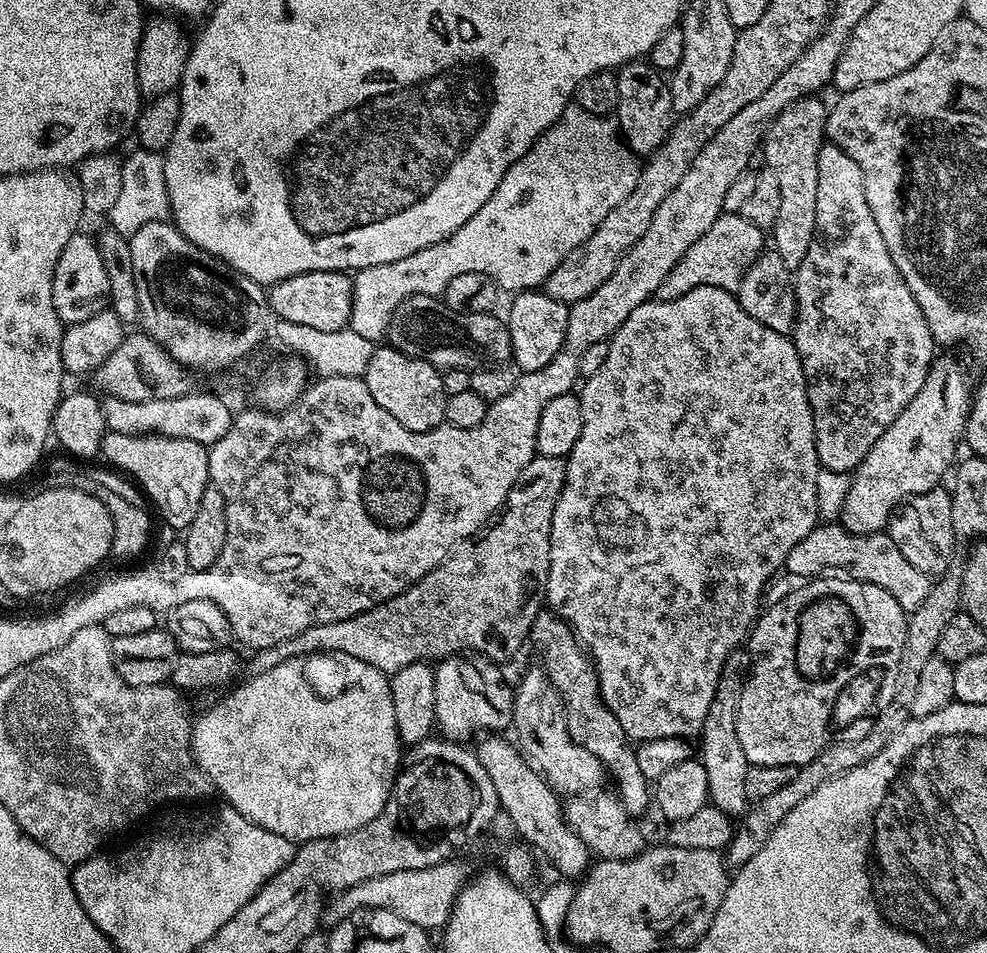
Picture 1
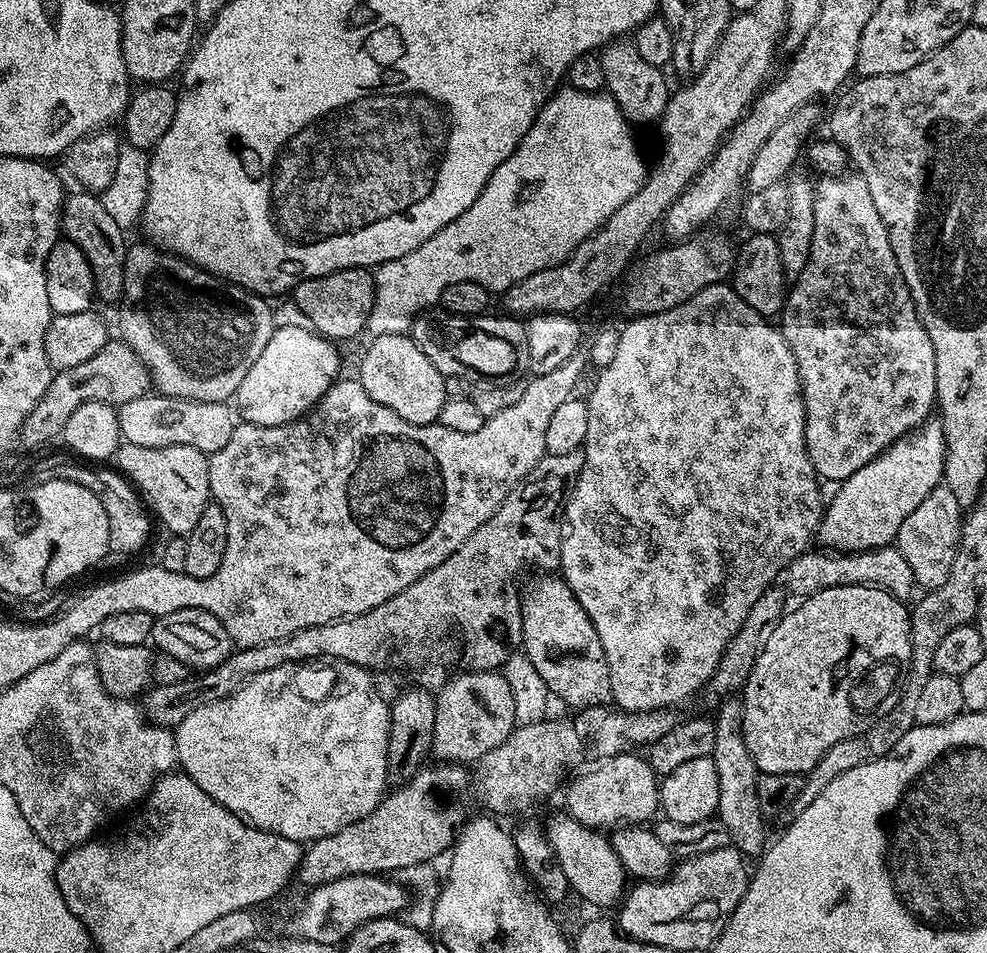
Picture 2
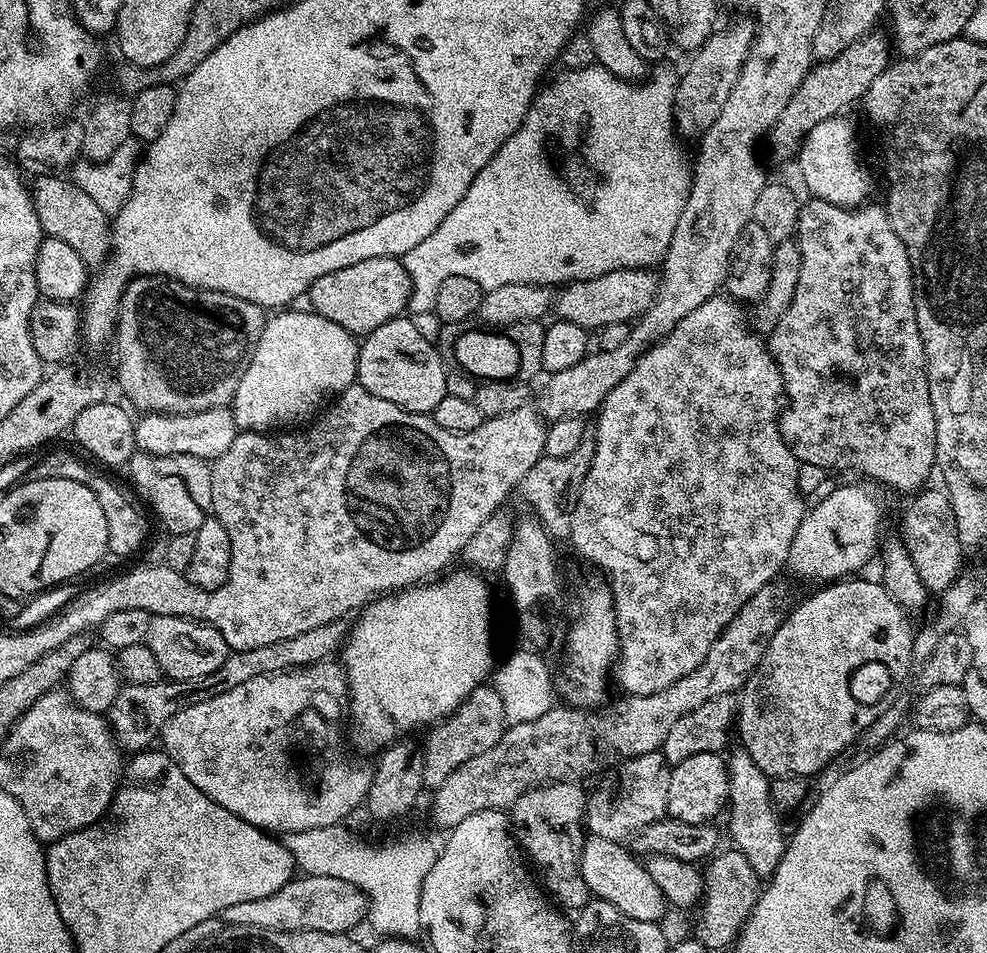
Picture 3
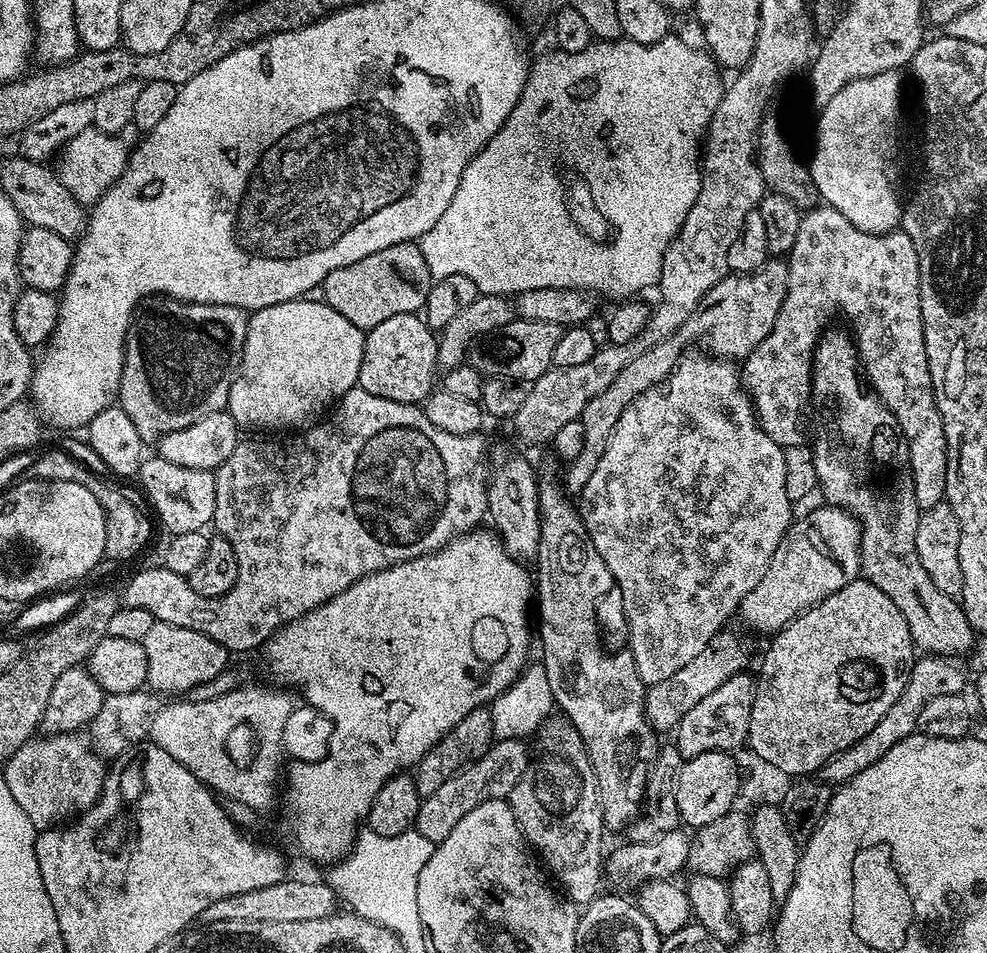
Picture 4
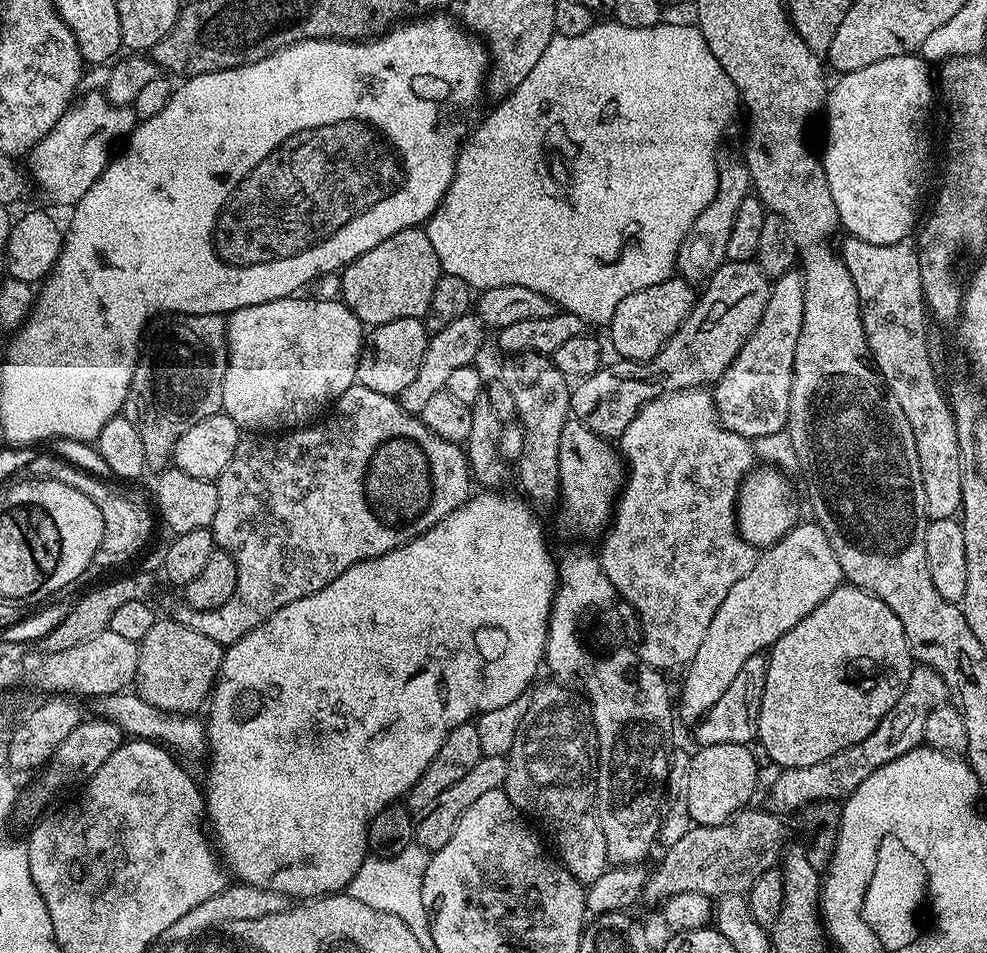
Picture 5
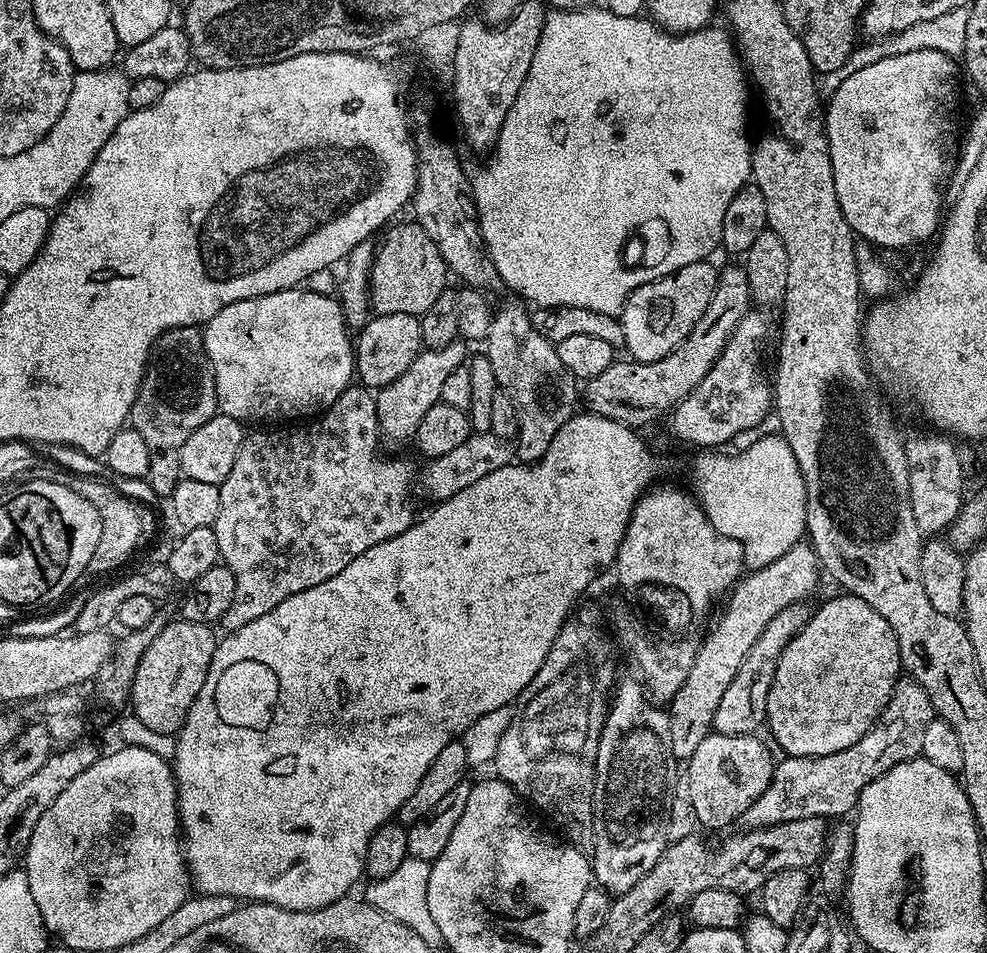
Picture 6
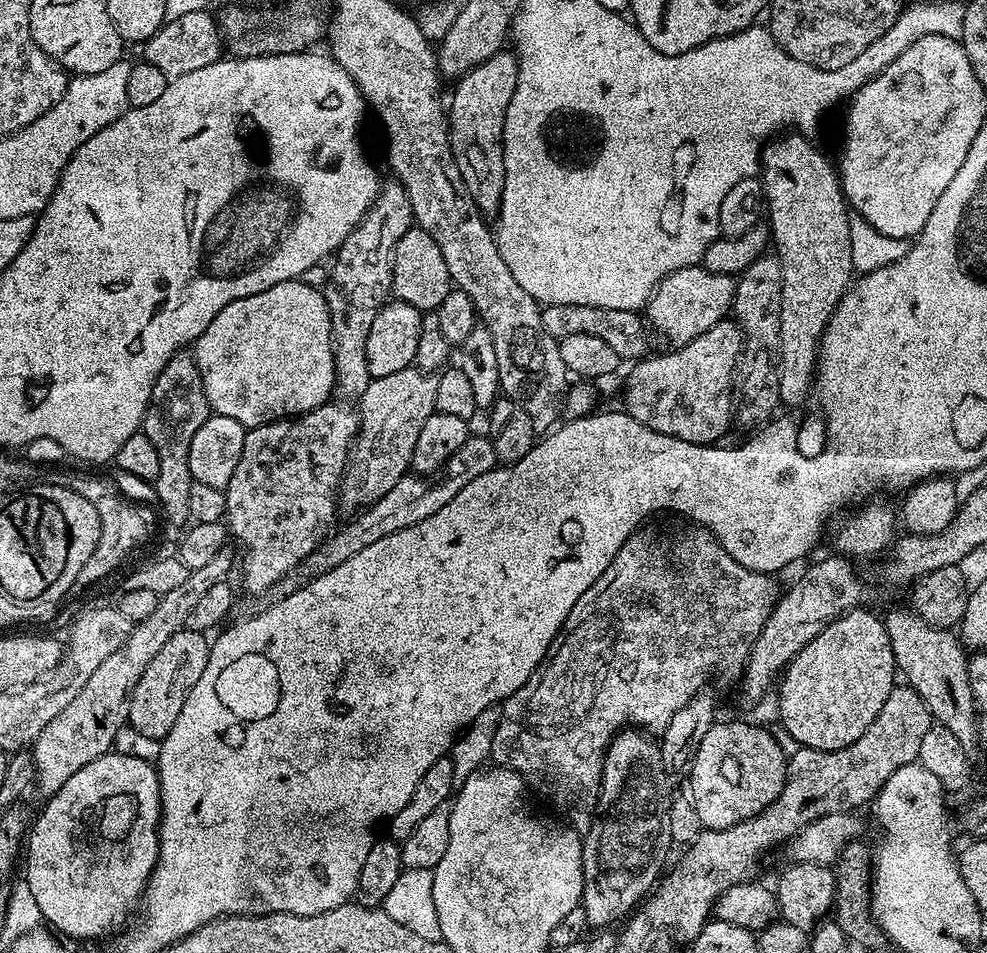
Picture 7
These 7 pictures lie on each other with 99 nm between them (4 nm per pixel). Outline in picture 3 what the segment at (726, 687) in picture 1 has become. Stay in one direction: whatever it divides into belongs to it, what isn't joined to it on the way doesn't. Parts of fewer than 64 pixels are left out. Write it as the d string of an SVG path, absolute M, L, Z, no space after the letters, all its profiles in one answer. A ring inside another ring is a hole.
M743 746L734 748L726 756L728 766L728 802L726 805L728 832L732 835L733 842L736 843L733 844L735 851L743 854L746 862L750 862L750 866L754 866L757 876L771 878L778 870L778 864L782 862L786 851L786 832L784 836L784 828L780 825L782 817L777 812L776 807L772 805L772 789L769 776L756 765L754 758L750 758L750 754Z

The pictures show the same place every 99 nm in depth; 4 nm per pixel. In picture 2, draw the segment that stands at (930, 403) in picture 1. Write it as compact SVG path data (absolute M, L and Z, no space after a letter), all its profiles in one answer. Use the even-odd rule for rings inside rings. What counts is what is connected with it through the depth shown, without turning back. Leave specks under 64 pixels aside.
M929 418L903 440L896 440L885 452L875 456L862 470L854 470L850 478L839 481L840 489L834 500L823 509L818 525L818 540L825 549L834 552L865 552L871 548L887 548L898 534L898 526L902 526L902 518L910 514L910 510L918 507L922 498L930 494L930 490L941 487L944 479L944 455L946 442L939 419Z

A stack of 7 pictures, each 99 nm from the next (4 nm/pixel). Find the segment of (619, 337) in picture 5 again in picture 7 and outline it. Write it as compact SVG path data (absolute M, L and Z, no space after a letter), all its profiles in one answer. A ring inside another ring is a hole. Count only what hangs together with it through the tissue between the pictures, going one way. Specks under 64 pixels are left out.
M703 266L680 268L652 291L646 305L646 320L651 331L655 335L657 332L662 339L669 340L669 345L688 344L698 338L698 334L706 334L710 326L714 326L732 312L732 299L735 296L736 280L733 277L714 274Z

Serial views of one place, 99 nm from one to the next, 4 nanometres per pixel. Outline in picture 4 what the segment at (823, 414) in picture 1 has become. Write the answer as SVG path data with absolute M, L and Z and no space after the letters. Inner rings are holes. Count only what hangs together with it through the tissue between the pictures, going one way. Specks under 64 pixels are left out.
M816 206L809 209L801 219L798 238L794 238L794 246L790 255L787 257L788 262L788 281L786 282L786 298L782 298L782 310L778 310L778 318L774 322L774 330L758 342L754 351L745 356L742 361L742 383L752 399L752 406L756 410L756 420L760 423L760 428L767 434L775 444L784 446L789 443L788 423L796 416L796 404L807 405L810 400L812 391L812 355L816 349L820 336L829 327L828 315L831 314L832 308L844 312L846 319L852 323L850 327L851 335L856 341L856 355L860 357L860 367L867 383L873 392L879 396L880 401L887 406L898 418L898 426L908 443L908 453L910 454L910 466L912 467L912 482L914 484L914 494L918 498L920 509L933 508L938 506L944 500L944 491L946 490L946 470L948 469L948 443L946 442L946 430L942 426L942 414L936 405L934 390L932 389L932 379L930 378L930 366L926 362L926 346L924 345L924 327L922 326L922 306L920 305L920 275L918 274L918 254L914 242L902 230L895 232L883 232L882 235L870 234L855 228L845 216L838 214L838 210L827 206Z

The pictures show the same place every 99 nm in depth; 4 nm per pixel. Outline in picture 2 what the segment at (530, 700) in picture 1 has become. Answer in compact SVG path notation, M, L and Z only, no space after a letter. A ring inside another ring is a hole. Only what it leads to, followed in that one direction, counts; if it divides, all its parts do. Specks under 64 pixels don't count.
M630 751L617 756L606 756L593 763L591 768L592 772L577 771L577 776L573 775L567 781L568 793L564 796L563 807L569 816L582 822L582 826L597 830L612 830L617 826L640 826L657 815L660 807L658 777L643 755Z

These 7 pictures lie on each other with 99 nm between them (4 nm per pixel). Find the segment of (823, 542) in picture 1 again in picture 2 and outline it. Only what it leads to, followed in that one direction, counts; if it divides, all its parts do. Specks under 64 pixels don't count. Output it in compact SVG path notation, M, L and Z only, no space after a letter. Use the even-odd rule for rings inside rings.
M894 546L887 548L871 548L865 552L834 552L831 550L809 550L796 559L790 561L785 568L774 578L774 582L764 593L758 598L758 602L754 602L754 606L750 610L750 614L746 614L746 618L742 622L742 626L738 630L738 634L734 634L734 638L726 646L726 650L721 654L718 666L714 670L710 681L710 689L717 698L728 698L733 694L739 693L743 689L744 684L748 681L750 670L754 666L754 662L760 653L760 647L764 645L764 639L768 637L772 627L783 618L783 616L791 612L806 598L810 598L814 594L818 594L822 590L830 590L834 586L854 586L855 584L867 584L874 588L884 588L891 596L897 596L898 599L908 602L913 599L912 588L917 587L914 574L910 570L906 558L902 558L902 554Z

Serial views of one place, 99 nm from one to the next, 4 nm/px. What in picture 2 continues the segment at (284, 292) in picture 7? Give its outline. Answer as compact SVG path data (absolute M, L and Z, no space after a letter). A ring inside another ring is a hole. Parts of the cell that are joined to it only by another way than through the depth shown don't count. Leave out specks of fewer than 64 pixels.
M286 326L273 331L270 342L266 342L266 350L258 354L258 362L250 366L246 378L242 378L242 386L234 397L238 405L238 416L243 423L254 426L282 426L299 420L309 410L316 407L328 392L328 387L335 384L340 372L340 352L333 341L327 340L319 332L313 332L311 327L299 328Z

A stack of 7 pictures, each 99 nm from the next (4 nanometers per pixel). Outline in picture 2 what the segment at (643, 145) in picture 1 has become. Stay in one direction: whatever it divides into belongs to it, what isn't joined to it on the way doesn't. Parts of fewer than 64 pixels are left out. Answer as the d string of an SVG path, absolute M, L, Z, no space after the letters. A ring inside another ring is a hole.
M624 38L604 45L599 49L598 55L602 62L604 88L607 95L616 99L616 105L620 107L624 117L636 126L655 125L663 116L670 95L668 80L663 76L665 73L661 69L650 66L650 62L644 61L642 54L638 54L635 43Z

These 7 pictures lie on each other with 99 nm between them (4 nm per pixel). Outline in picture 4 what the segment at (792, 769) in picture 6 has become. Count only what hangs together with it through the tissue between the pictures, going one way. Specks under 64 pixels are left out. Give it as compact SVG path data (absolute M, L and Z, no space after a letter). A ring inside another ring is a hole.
M924 654L913 659L908 684L902 690L898 702L894 702L894 706L886 710L882 722L878 722L878 726L874 726L874 730L870 730L866 738L858 738L854 746L850 746L845 752L839 752L834 758L827 760L818 773L819 779L832 786L846 784L858 774L862 774L866 766L874 766L874 762L878 762L878 758L882 758L886 750L891 750L894 746L898 746L898 742L913 735L918 729L918 714L922 714L922 706L926 706L930 698L938 698L938 694L961 694L964 672L956 664L959 663L955 659L931 654Z

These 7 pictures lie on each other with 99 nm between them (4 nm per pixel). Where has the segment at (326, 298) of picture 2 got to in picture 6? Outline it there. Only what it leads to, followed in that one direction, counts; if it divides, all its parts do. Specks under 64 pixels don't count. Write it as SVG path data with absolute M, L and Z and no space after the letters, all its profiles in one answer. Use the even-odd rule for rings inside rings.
M393 223L383 233L384 241L379 241L376 249L370 281L370 308L376 314L410 314L421 317L426 310L430 310L438 294L449 287L448 263L442 258L434 238L430 238L430 234L426 234L420 224L400 223Z

